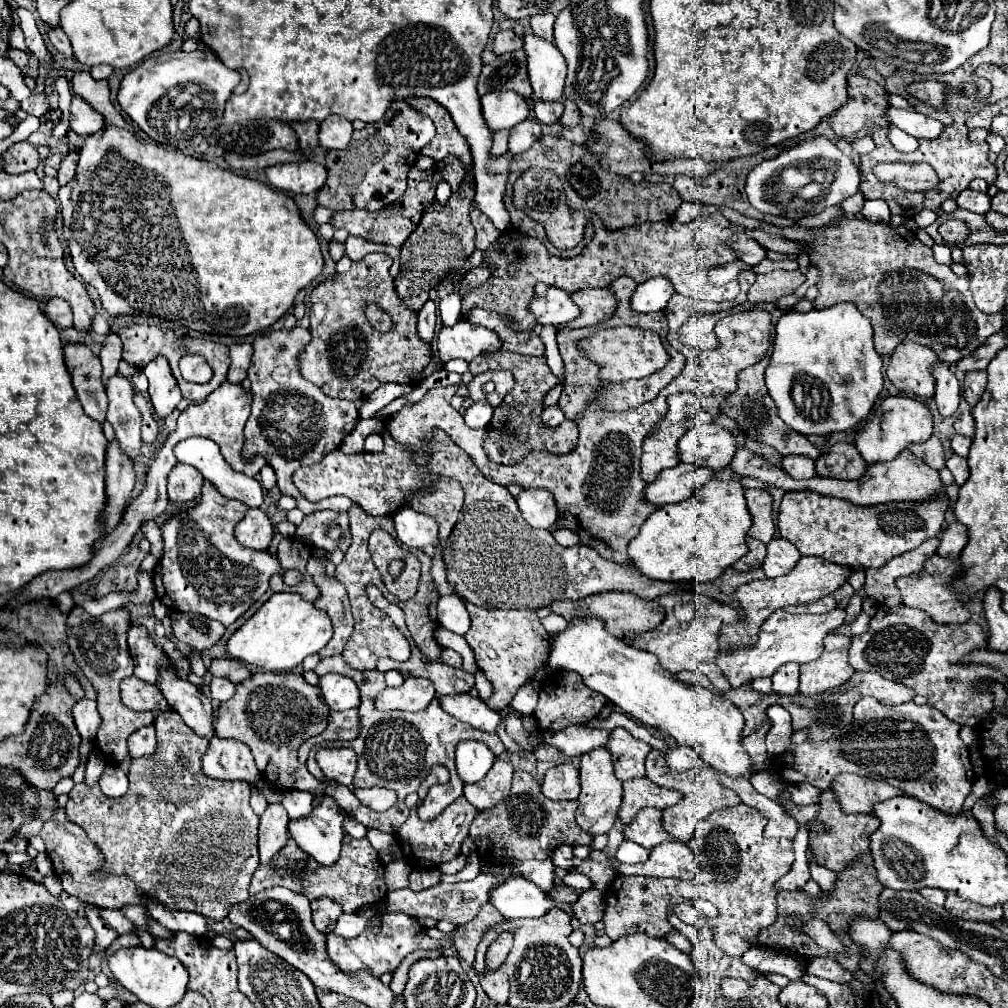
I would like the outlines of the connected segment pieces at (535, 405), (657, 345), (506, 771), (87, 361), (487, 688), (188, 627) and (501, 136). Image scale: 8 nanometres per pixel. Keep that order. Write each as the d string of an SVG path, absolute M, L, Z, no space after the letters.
M499 350L489 358L477 356L469 363L469 371L475 377L485 370L511 370L515 374L515 388L505 396L503 404L495 408L495 414L487 426L487 440L483 442L483 450L489 460L505 466L519 464L527 452L551 452L551 454L569 454L577 446L577 424L573 420L565 420L557 428L547 428L541 420L545 410L543 398L555 388L557 378L551 374L545 358L523 356L509 350Z
M611 328L611 330L601 330L595 336L587 340L587 346L583 348L591 360L595 360L601 370L597 374L599 382L605 386L609 382L623 382L627 378L643 378L649 376L651 372L663 368L667 362L667 352L663 350L663 344L653 330L643 330L643 328L629 328L629 334L623 334L627 328Z
M497 758L489 774L475 782L475 784L465 784L463 786L463 796L477 808L477 810L487 810L493 808L499 800L503 800L511 788L511 776L513 776L513 766L509 760Z
M67 342L63 350L65 350L65 364L73 378L73 386L85 414L95 418L97 422L103 422L109 404L105 386L101 382L99 358L83 342Z
M477 672L477 674L475 674L475 688L477 688L477 692L479 692L479 698L485 700L485 702L493 696L493 686L491 686L491 682L485 678L483 672Z
M173 612L173 634L177 640L189 644L197 652L213 648L225 634L225 626L217 620L205 616L191 616L183 612Z
M499 130L493 134L493 148L491 148L491 154L499 156L499 154L505 154L507 152L507 140L509 140L509 130Z

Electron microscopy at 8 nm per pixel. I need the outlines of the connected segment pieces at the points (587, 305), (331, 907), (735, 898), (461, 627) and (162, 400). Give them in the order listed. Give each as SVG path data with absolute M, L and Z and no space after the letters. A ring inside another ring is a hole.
M591 288L591 290L579 290L573 294L575 304L583 308L583 316L575 320L575 324L567 324L567 328L583 328L583 326L595 326L603 322L607 316L613 316L619 302L611 288Z
M319 898L319 900L311 902L311 908L313 908L313 922L315 922L315 926L317 926L321 932L325 932L325 934L333 932L335 920L337 920L339 914L341 914L339 904L335 904L335 902L329 900L329 898Z
M745 804L717 810L701 820L689 842L703 868L701 876L695 880L651 880L643 876L619 874L605 894L605 934L611 940L635 932L643 932L653 938L665 938L665 934L673 930L667 922L671 900L703 898L717 906L721 918L731 928L731 944L721 944L721 950L725 950L729 956L741 956L747 948L755 946L755 936L759 934L759 930L771 926L777 920L777 892L773 886L781 876L791 870L795 860L793 844L789 840L763 836L765 824L767 818ZM753 822L757 822L755 830Z
M443 596L437 606L439 626L463 636L469 630L469 616L459 596Z
M158 356L143 369L143 372L149 378L149 396L157 418L167 418L181 402L181 390L171 374L167 360Z

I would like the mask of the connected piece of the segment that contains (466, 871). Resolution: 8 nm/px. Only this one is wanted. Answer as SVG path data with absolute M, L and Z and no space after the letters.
M471 852L469 858L467 858L465 868L463 868L461 872L453 874L453 876L443 874L443 876L441 876L441 882L463 882L463 880L473 880L479 872L481 872L481 870L479 870L479 856L477 856L475 852Z

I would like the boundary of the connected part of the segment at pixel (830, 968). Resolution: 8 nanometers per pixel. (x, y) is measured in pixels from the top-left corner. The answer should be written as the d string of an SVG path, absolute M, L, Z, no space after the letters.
M807 962L807 972L813 976L819 976L819 978L839 982L839 984L847 984L853 978L853 974L845 972L839 966L839 962Z

